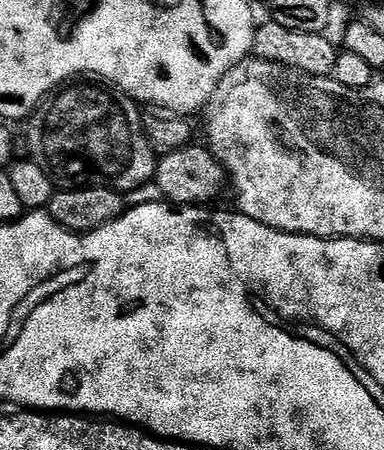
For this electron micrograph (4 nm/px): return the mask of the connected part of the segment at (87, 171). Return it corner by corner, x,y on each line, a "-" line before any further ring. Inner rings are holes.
92,80
61,85
51,97
36,107
26,125
31,153
42,160
53,179
60,181
61,178
64,181
61,183
86,186
91,180
101,186
111,186
113,190
127,192
155,179
158,154
144,131
141,107
136,99
128,97
122,90
97,84

